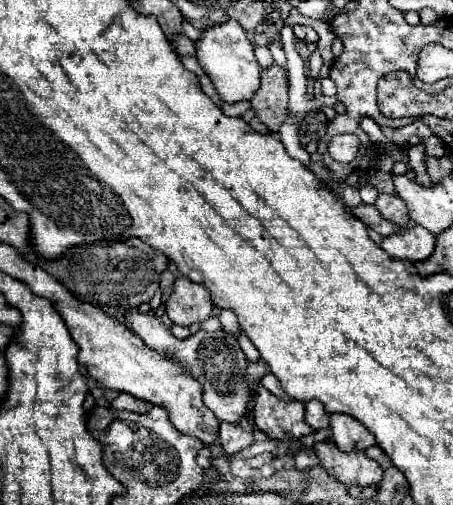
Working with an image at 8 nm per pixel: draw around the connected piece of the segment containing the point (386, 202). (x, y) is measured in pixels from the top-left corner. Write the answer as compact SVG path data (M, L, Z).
M380 193L376 203L378 211L382 213L382 217L386 217L388 221L396 223L396 225L402 225L406 227L410 223L410 217L408 217L408 207L404 205L404 201L398 197L398 195L388 195L388 193Z

